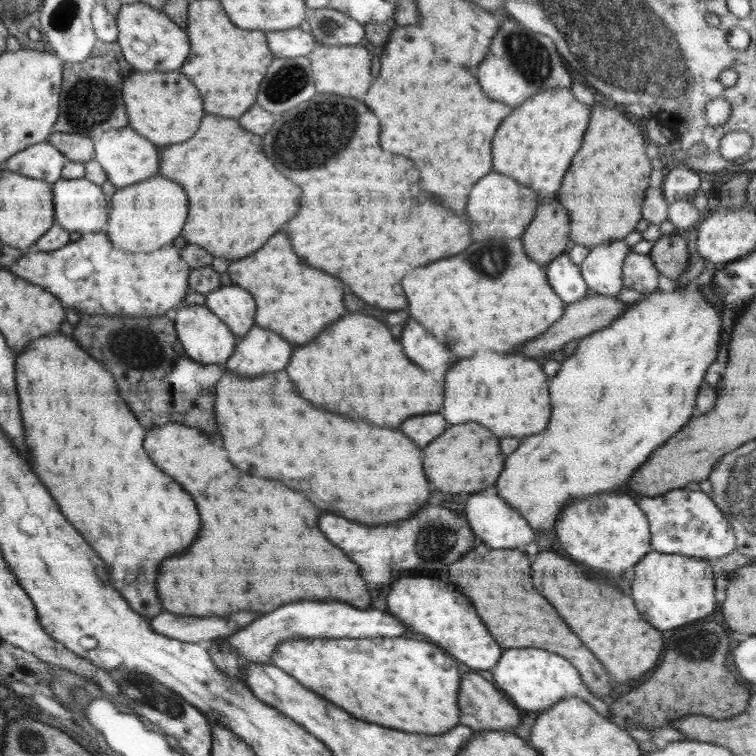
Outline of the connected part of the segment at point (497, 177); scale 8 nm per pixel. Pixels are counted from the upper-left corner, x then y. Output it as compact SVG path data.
M492 172L492 174L484 176L482 180L476 182L476 186L470 192L470 200L468 200L468 214L470 214L470 220L476 224L472 238L474 240L485 240L486 238L520 239L536 214L539 204L537 198L535 190L521 185L508 175Z

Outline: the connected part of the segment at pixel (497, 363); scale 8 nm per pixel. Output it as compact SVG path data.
M478 350L472 358L466 358L458 362L454 368L448 370L445 376L446 384L443 386L444 406L442 416L452 424L462 422L478 422L486 428L490 428L496 436L508 438L508 436L530 436L538 434L546 428L551 417L551 402L548 388L548 378L542 372L540 364L534 360L528 360L524 356L502 356L488 350Z

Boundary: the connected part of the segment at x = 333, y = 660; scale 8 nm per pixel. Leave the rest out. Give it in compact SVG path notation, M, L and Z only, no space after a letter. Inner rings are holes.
M306 637L280 641L272 653L271 663L291 674L302 686L319 694L360 720L404 732L444 734L458 724L456 696L460 688L460 672L456 660L436 646L422 640L404 637L327 638Z

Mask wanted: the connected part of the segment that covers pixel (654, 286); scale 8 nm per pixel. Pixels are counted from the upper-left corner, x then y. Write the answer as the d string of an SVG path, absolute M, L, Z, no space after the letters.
M631 253L623 262L623 287L636 292L651 293L658 289L658 270L646 254Z

